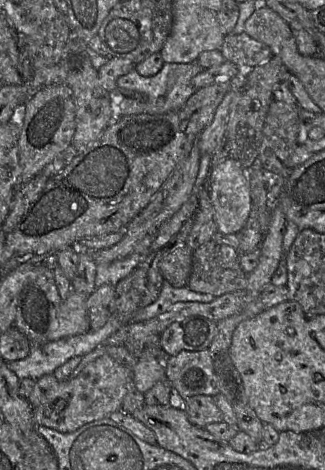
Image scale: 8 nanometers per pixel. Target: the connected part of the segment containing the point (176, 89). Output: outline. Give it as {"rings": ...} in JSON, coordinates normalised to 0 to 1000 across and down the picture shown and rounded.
{"rings":[[[505,134],[498,147],[471,162],[440,162],[409,147],[360,170],[363,187],[388,198],[428,204],[369,204],[357,219],[357,245],[502,243],[554,232],[603,196],[591,168],[628,147],[606,134]]]}

